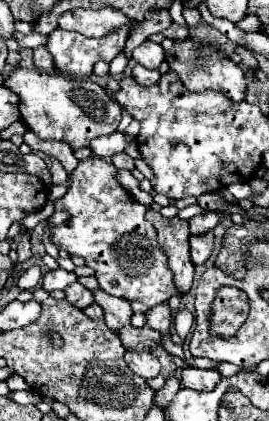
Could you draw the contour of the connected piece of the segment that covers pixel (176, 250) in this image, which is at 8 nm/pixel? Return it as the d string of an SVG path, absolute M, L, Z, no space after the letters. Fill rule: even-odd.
M147 210L147 220L157 230L157 242L161 242L161 250L165 250L177 292L187 294L195 274L195 266L189 258L189 224L179 218L163 218L153 210Z

